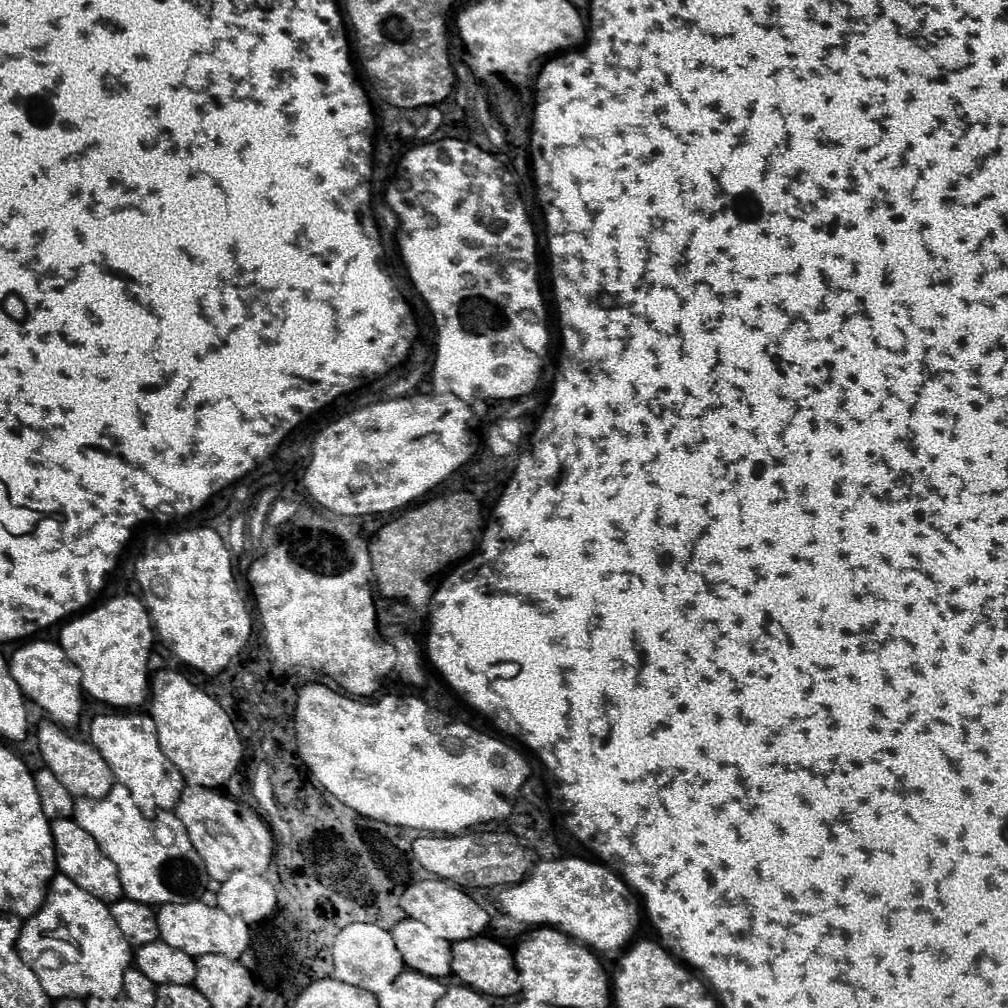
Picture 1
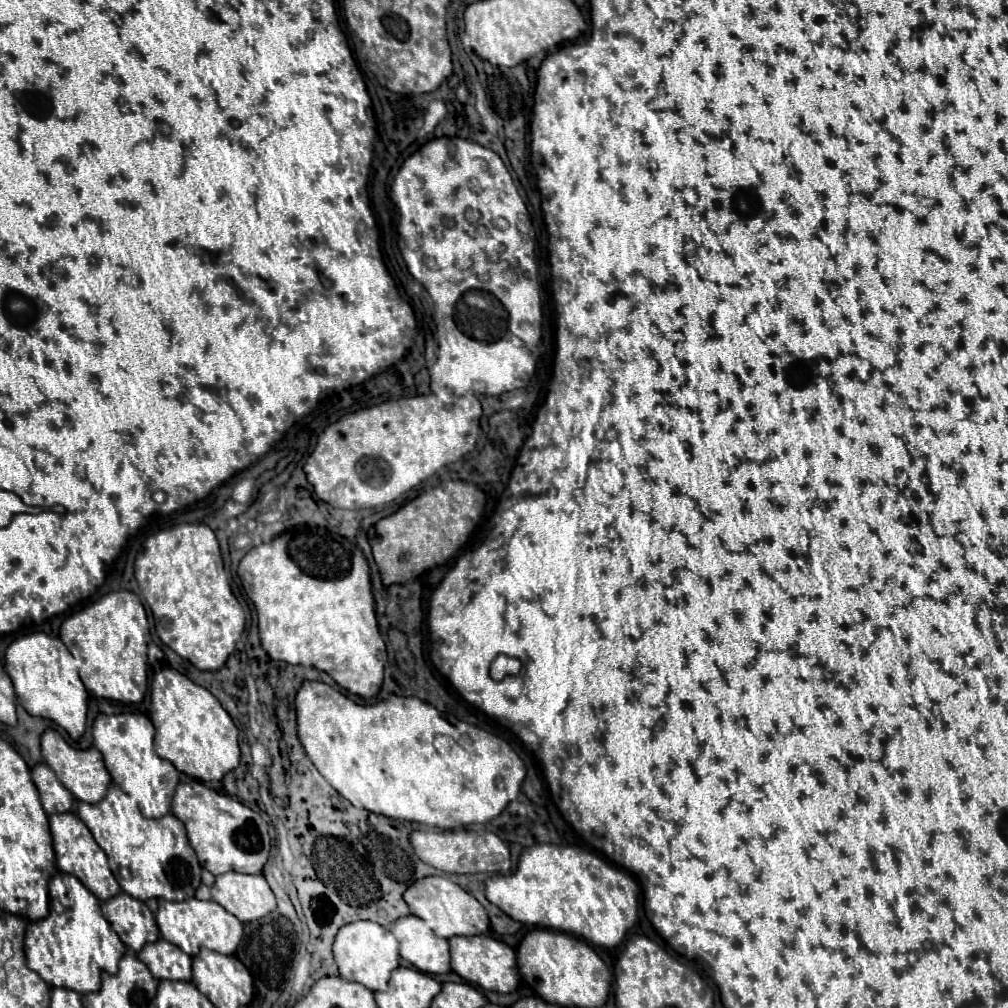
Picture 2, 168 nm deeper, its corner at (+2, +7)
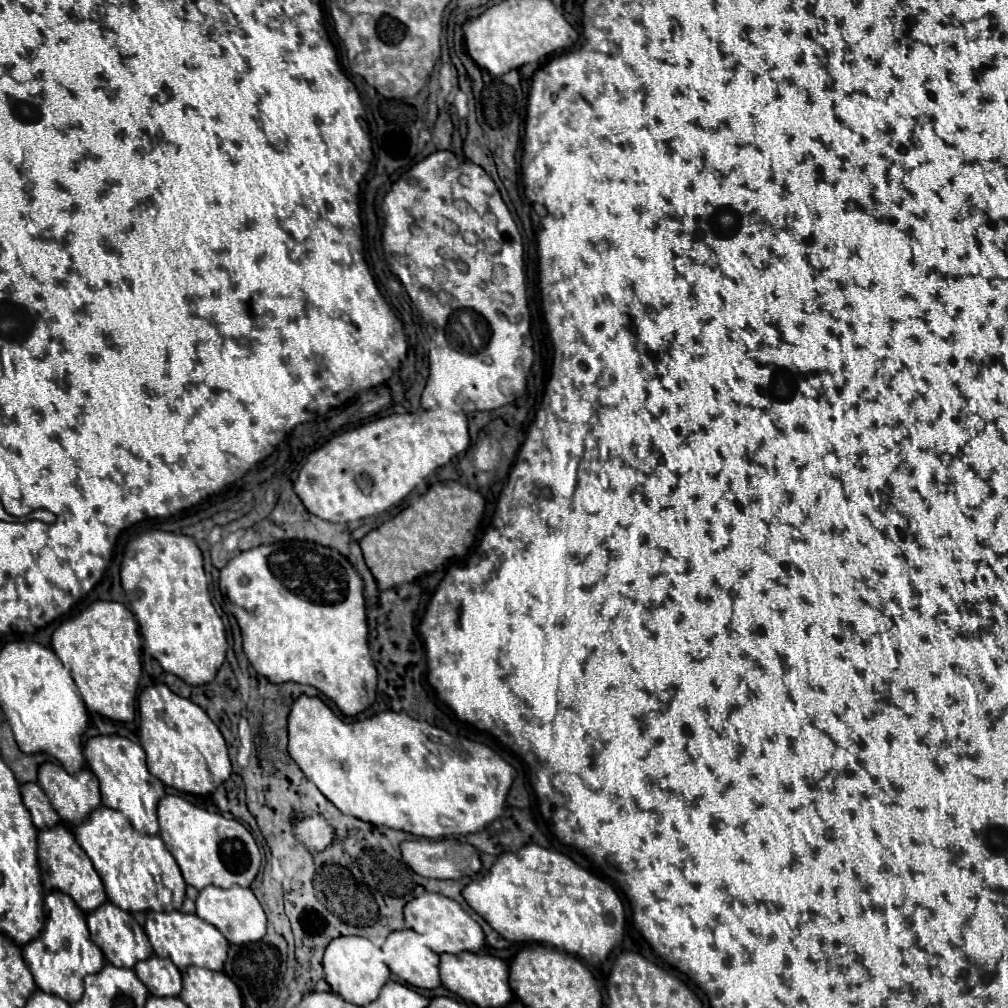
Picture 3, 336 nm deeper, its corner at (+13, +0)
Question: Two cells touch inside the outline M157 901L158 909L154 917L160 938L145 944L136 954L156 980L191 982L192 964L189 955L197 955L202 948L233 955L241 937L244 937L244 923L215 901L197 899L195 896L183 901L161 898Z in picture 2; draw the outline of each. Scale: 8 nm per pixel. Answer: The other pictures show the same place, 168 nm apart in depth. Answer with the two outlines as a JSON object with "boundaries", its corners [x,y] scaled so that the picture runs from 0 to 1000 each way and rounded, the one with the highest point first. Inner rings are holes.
{"boundaries":[[[[193,889],[182,894],[167,894],[157,892],[157,902],[153,907],[159,931],[176,938],[186,947],[195,947],[200,940],[231,947],[239,930],[241,918],[231,906],[210,893],[199,893]]],[[[162,931],[144,937],[135,949],[147,959],[155,972],[189,974],[189,949]]]]}

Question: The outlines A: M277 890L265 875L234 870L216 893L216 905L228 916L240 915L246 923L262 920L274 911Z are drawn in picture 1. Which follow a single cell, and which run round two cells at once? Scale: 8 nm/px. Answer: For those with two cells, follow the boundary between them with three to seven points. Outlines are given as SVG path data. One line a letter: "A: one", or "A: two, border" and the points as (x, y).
A: one

